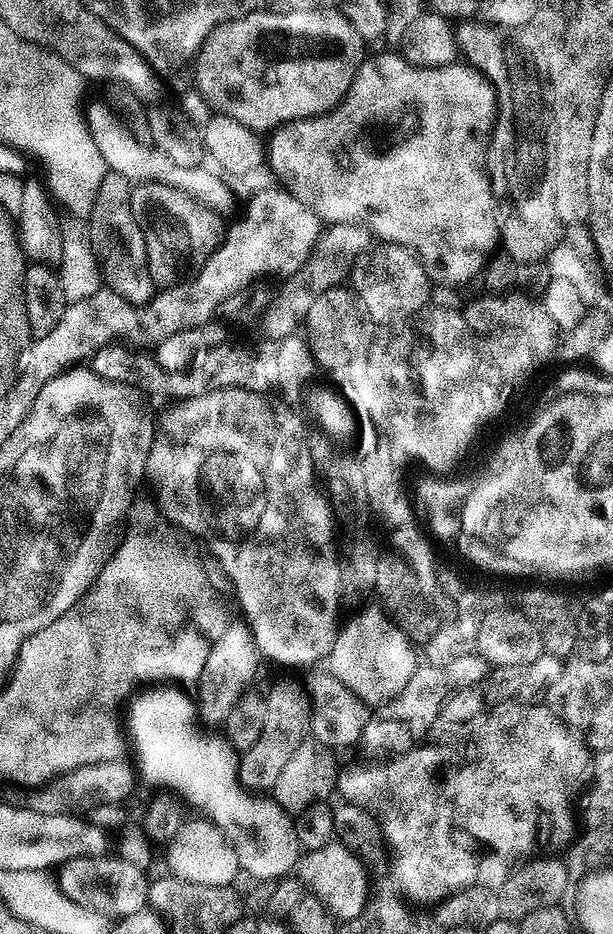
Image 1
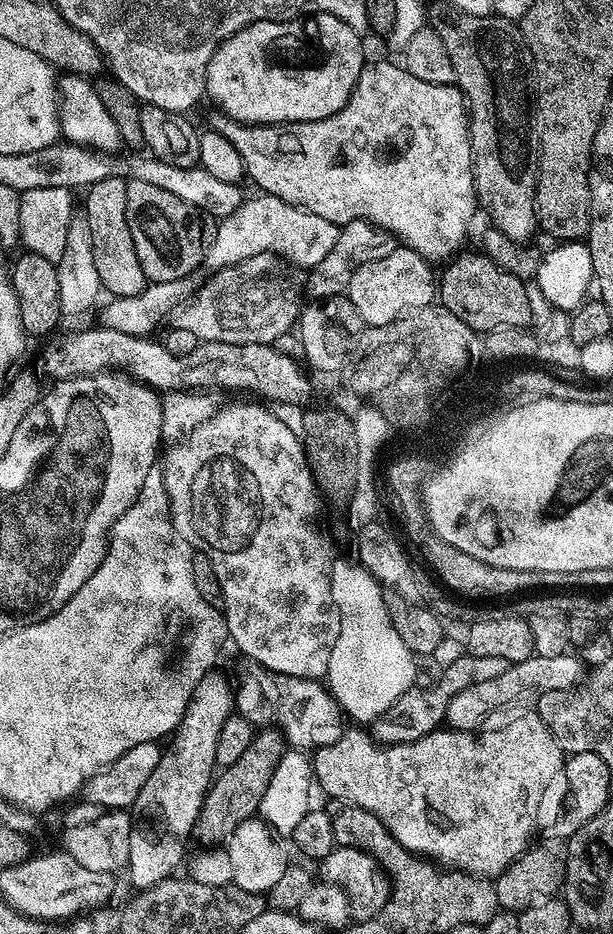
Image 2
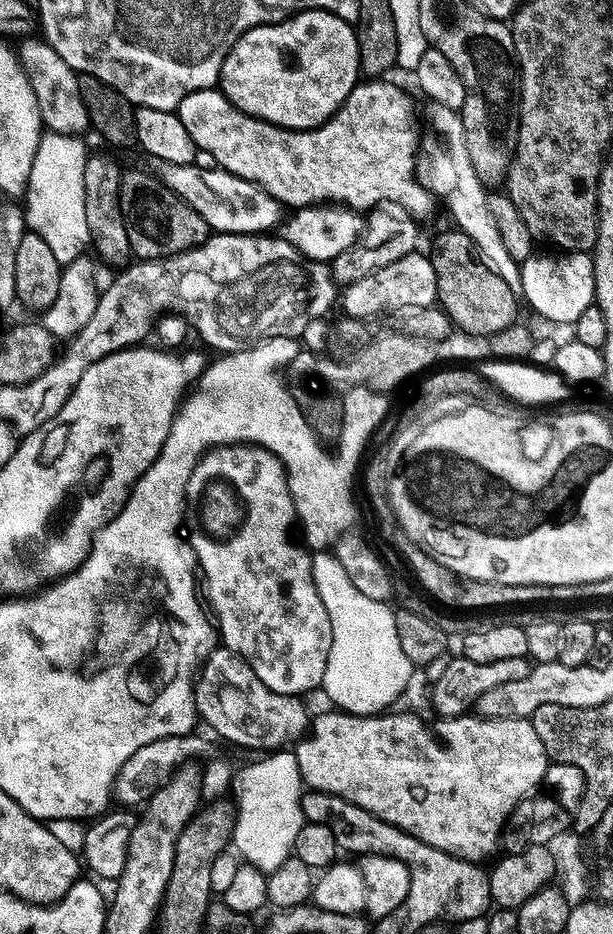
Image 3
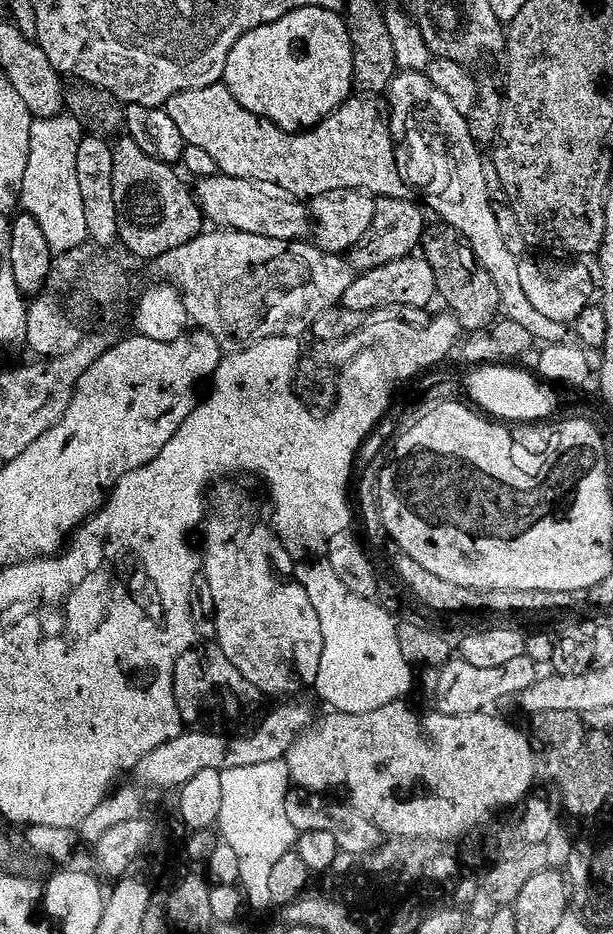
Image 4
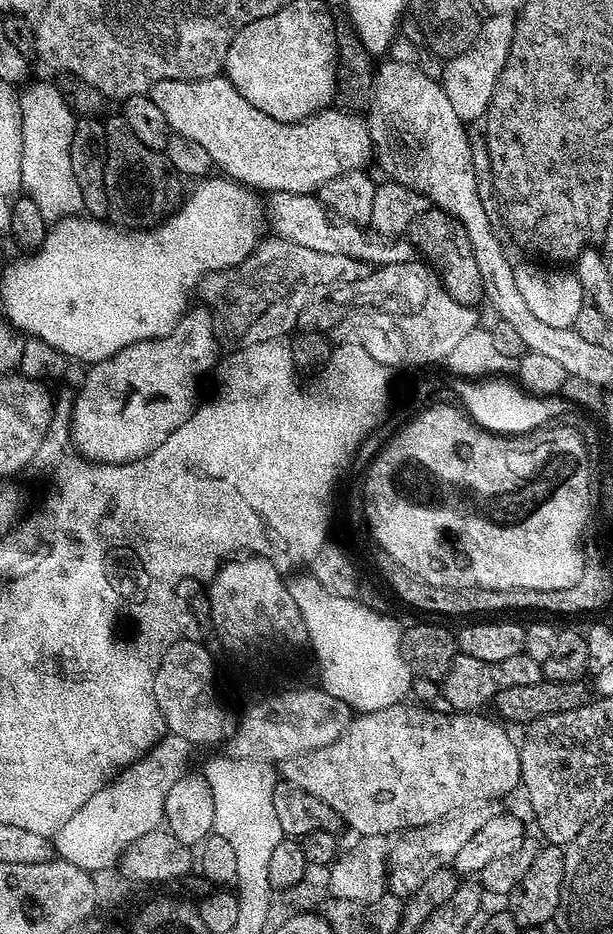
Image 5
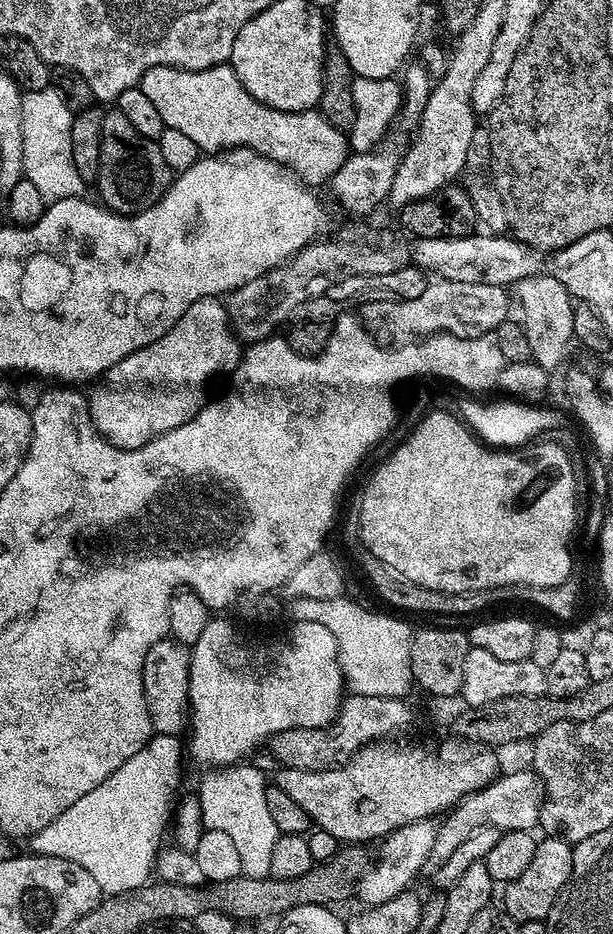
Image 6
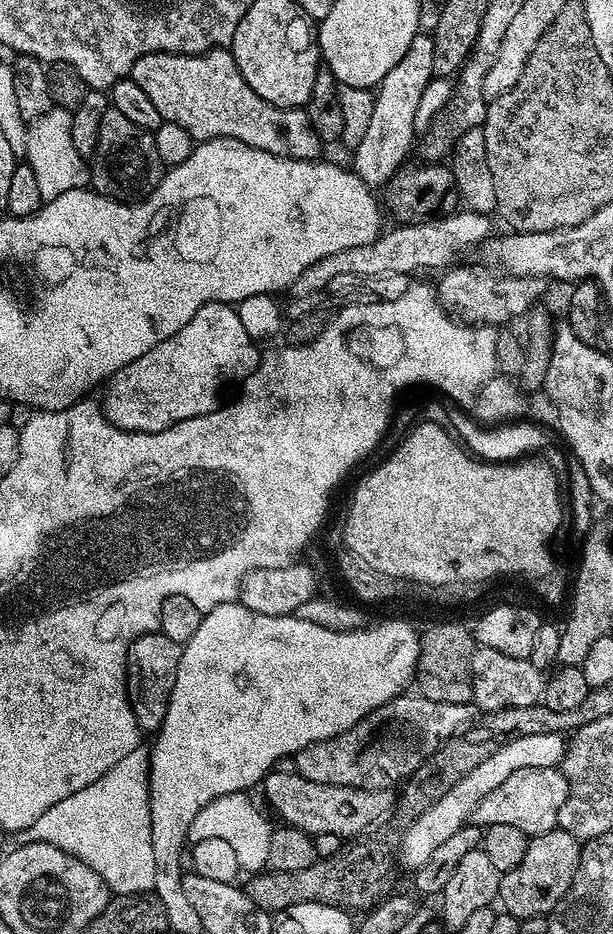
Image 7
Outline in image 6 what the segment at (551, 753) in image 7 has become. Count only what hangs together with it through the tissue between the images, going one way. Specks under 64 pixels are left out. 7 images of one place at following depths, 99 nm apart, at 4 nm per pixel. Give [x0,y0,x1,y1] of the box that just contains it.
[355,818,437,906]

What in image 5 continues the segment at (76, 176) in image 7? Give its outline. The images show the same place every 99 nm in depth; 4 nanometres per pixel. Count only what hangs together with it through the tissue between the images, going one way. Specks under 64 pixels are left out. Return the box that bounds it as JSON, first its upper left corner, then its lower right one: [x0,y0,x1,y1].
[18,80,84,222]

